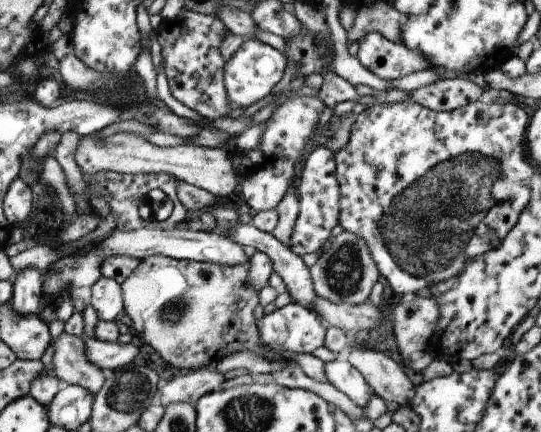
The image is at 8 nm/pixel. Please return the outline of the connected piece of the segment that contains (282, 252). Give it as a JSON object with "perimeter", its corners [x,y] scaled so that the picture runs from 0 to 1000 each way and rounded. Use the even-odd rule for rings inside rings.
{"perimeter":[[[442,512],[442,521],[427,535],[427,553],[445,569],[466,569],[473,579],[494,586],[505,604],[506,630],[521,646],[527,669],[536,678],[543,701],[562,706],[567,715],[582,718],[582,692],[590,688],[580,664],[580,653],[575,639],[575,620],[564,613],[558,595],[540,581],[540,576],[521,563],[508,544],[482,530],[475,530],[464,516],[453,521]]]}

